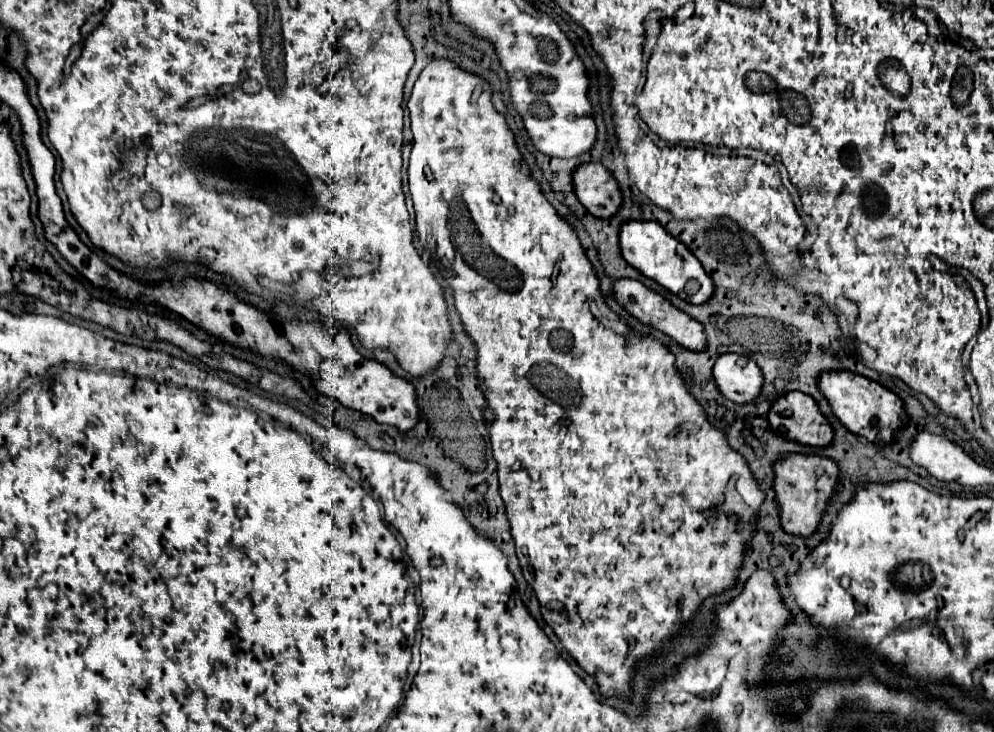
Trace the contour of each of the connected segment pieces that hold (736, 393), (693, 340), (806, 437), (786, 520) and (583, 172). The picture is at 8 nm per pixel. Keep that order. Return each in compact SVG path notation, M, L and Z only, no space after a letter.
M724 353L712 367L712 377L718 391L734 403L750 403L762 389L762 371L742 355Z
M614 279L612 283L612 291L614 291L614 299L620 305L630 305L630 313L632 317L636 317L642 325L654 327L658 331L662 331L664 335L672 337L678 345L686 347L686 349L694 349L694 351L702 351L706 345L706 335L700 323L696 323L692 317L688 317L684 311L676 309L668 299L664 299L660 293L654 293L652 289L644 287L640 281L634 279Z
M800 391L778 397L768 411L770 427L776 435L810 447L826 447L832 441L832 427L820 413L816 401Z
M788 453L782 455L774 465L774 491L780 507L780 523L784 531L800 537L808 537L816 531L818 521L826 509L826 503L834 491L838 467L832 459L820 455Z
M600 163L578 165L572 173L572 185L578 201L594 217L608 219L618 211L622 203L622 195L616 179Z

